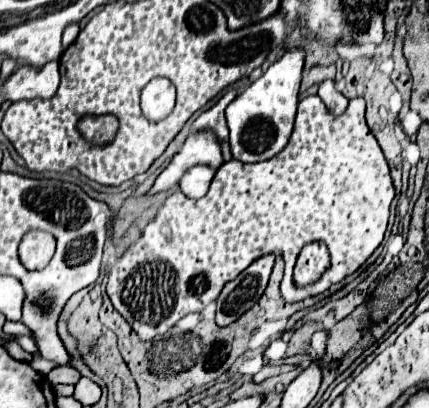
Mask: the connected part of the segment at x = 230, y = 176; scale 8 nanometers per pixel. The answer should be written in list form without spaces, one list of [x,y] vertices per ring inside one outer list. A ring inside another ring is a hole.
[[[317,94],[308,96],[299,101],[291,140],[277,156],[255,164],[243,164],[239,160],[225,162],[217,170],[209,192],[199,200],[191,200],[185,194],[169,196],[159,216],[141,232],[139,242],[133,244],[113,264],[107,282],[107,294],[115,310],[121,312],[139,338],[153,340],[155,336],[163,336],[185,314],[201,312],[219,296],[225,282],[239,276],[255,258],[273,252],[283,254],[285,260],[285,288],[281,290],[283,300],[301,302],[325,292],[331,284],[337,284],[345,276],[353,274],[375,252],[385,236],[389,204],[393,196],[395,188],[389,176],[387,160],[365,124],[365,100],[355,98],[351,100],[345,114],[331,116]],[[313,240],[323,240],[327,244],[331,268],[309,288],[295,288],[295,260],[301,248]]]

